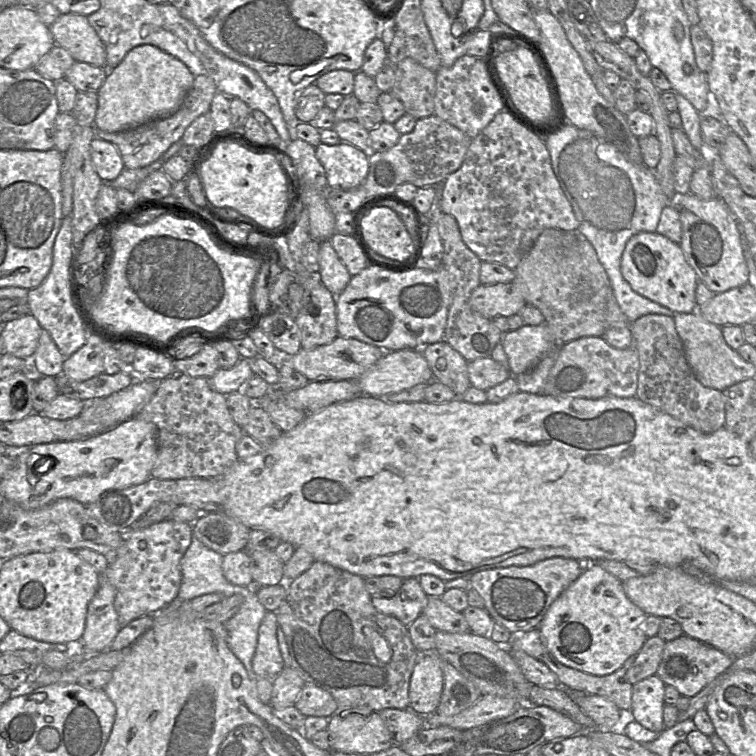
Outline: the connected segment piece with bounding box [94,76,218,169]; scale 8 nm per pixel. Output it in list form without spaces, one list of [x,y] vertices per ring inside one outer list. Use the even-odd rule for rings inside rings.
[[[195,76],[181,107],[166,118],[149,121],[134,129],[121,132],[105,132],[94,128],[96,137],[108,141],[118,149],[124,167],[139,169],[156,161],[168,148],[180,140],[186,128],[200,115],[209,112],[213,97],[218,93],[215,82],[207,76]]]

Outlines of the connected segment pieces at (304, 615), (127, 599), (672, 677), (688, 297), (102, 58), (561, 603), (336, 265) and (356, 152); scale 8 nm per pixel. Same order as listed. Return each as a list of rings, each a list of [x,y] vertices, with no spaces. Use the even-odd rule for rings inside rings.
[[[314,561],[309,569],[286,583],[287,595],[275,613],[285,635],[291,667],[300,674],[306,684],[315,685],[332,695],[338,704],[335,714],[341,715],[343,710],[351,710],[367,715],[384,709],[409,708],[410,680],[422,652],[414,646],[407,626],[374,607],[364,578],[329,563]],[[364,626],[373,627],[388,641],[393,651],[390,662],[384,663],[377,659],[363,633]]]
[[[167,519],[141,530],[132,530],[123,536],[123,544],[104,576],[116,590],[115,609],[120,626],[145,616],[154,615],[178,596],[181,582],[181,559],[193,538],[192,525]]]
[[[684,634],[677,639],[666,642],[657,676],[666,685],[676,687],[682,696],[692,698],[709,683],[724,674],[733,662],[734,658],[728,654]]]
[[[641,232],[632,236],[623,251],[621,273],[638,294],[672,310],[691,313],[697,310],[696,272],[688,264],[679,244],[655,232]]]
[[[65,10],[49,26],[55,45],[66,49],[75,61],[106,67],[106,50],[87,17]]]
[[[591,563],[551,604],[538,629],[543,643],[559,662],[589,674],[605,676],[639,653],[648,638],[643,630],[647,615],[629,599],[623,581],[598,563]]]
[[[330,241],[320,242],[318,262],[319,280],[333,295],[339,295],[349,283],[351,275]]]
[[[347,142],[337,145],[320,143],[316,157],[324,167],[328,189],[348,190],[362,184],[369,170],[369,152]]]

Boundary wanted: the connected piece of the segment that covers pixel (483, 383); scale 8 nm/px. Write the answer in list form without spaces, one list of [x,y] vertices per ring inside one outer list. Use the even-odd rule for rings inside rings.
[[[491,356],[468,362],[468,377],[470,385],[480,389],[488,390],[511,376],[509,365],[503,366]]]

